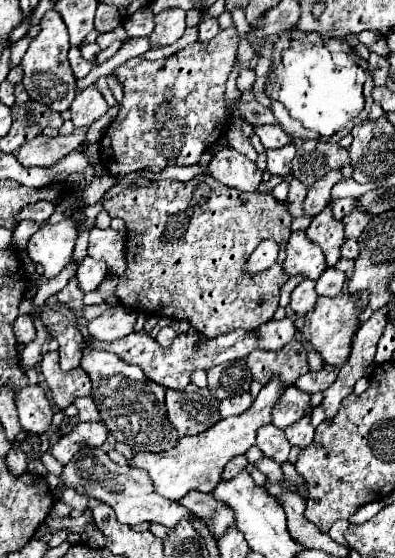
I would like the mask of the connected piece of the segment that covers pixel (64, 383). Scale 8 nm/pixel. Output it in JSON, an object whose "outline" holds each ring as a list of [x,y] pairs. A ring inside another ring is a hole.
{"outline":[[[46,353],[40,363],[40,369],[52,391],[52,399],[54,399],[56,407],[66,409],[68,405],[74,403],[76,397],[90,395],[92,383],[90,383],[90,377],[82,369],[64,373],[58,365],[58,359],[60,359],[58,353]]]}

